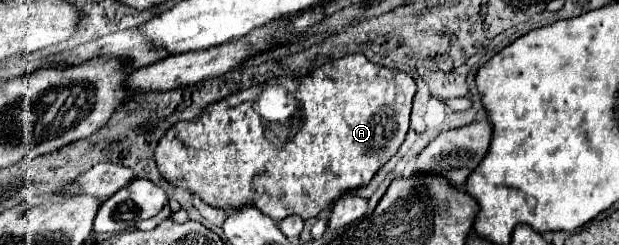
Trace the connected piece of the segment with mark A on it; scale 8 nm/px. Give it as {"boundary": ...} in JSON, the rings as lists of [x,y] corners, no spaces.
{"boundary":[[[348,54],[302,76],[296,88],[292,82],[290,92],[298,108],[286,122],[264,122],[260,114],[254,112],[252,106],[260,92],[262,86],[240,90],[220,102],[208,104],[194,120],[174,124],[158,142],[154,158],[168,184],[198,194],[206,204],[224,210],[254,206],[280,222],[292,214],[302,220],[316,218],[322,210],[330,208],[340,192],[366,186],[372,180],[404,142],[416,84],[412,76],[402,70],[374,64],[364,54]]]}

